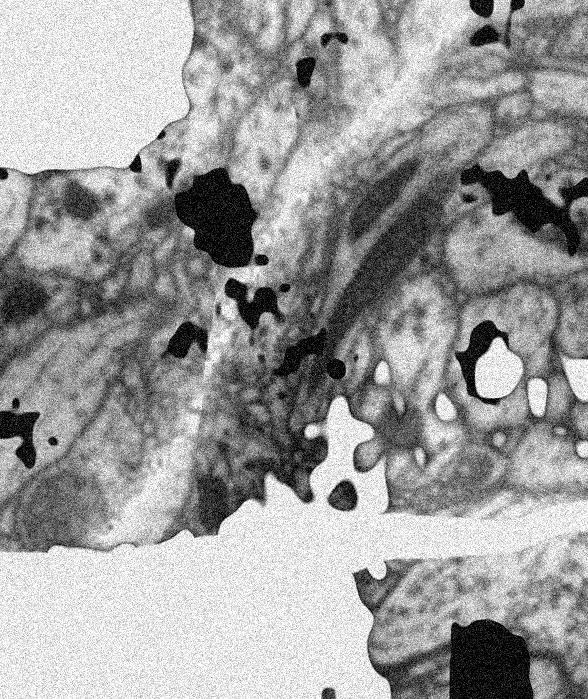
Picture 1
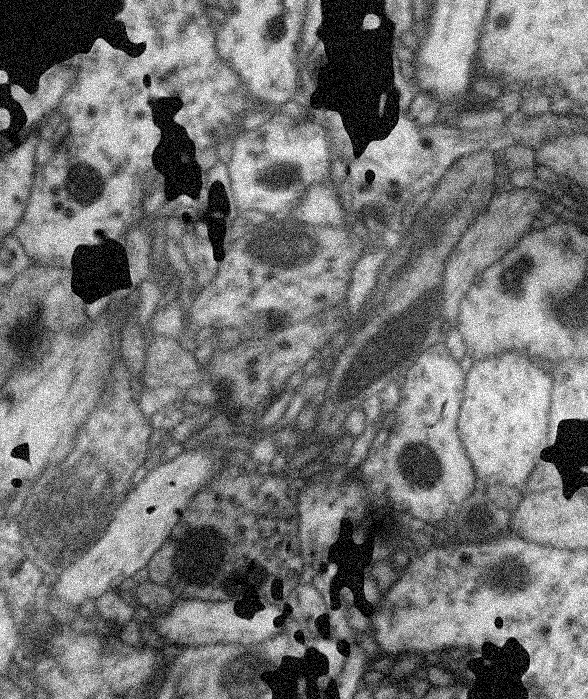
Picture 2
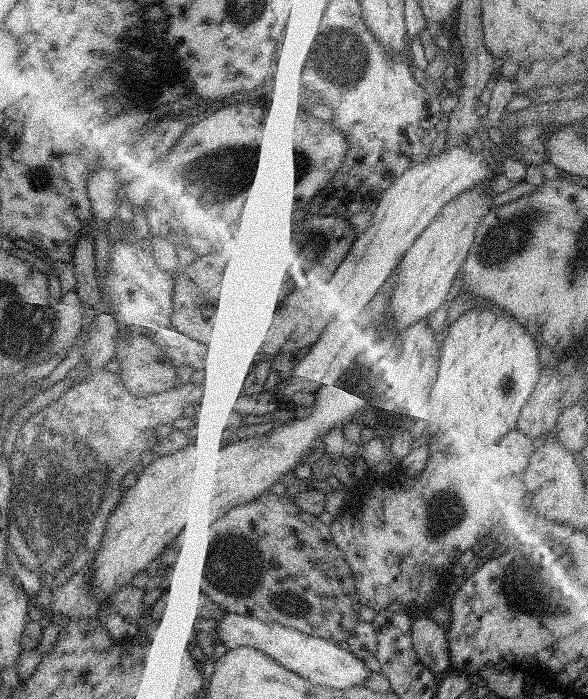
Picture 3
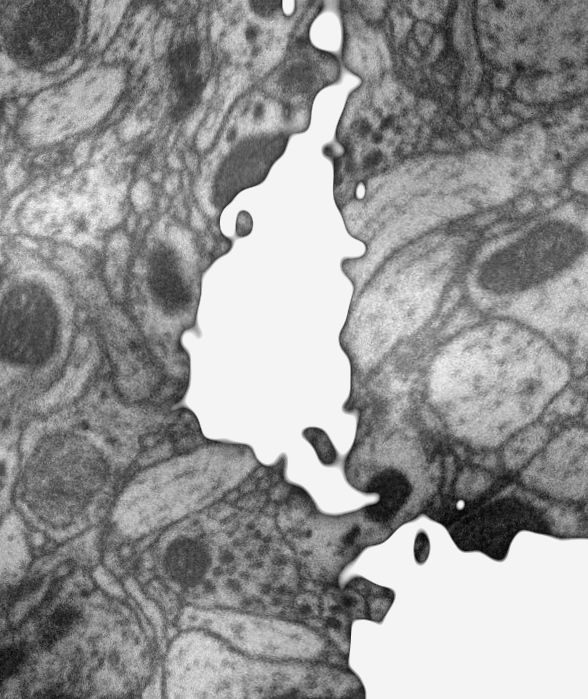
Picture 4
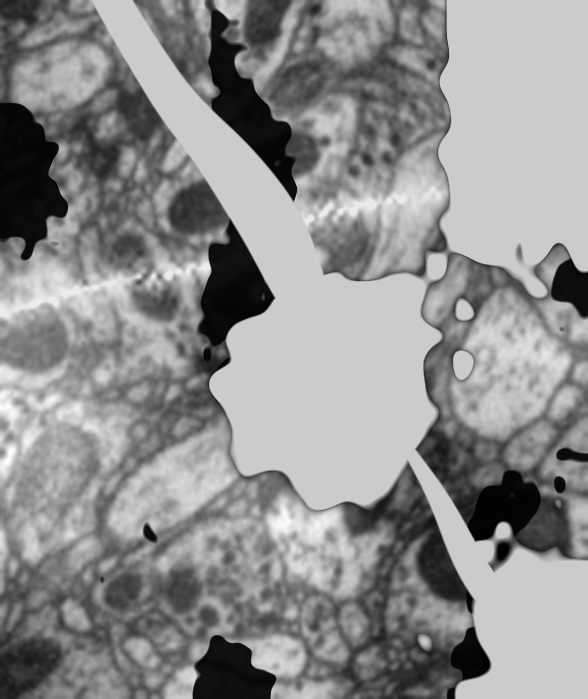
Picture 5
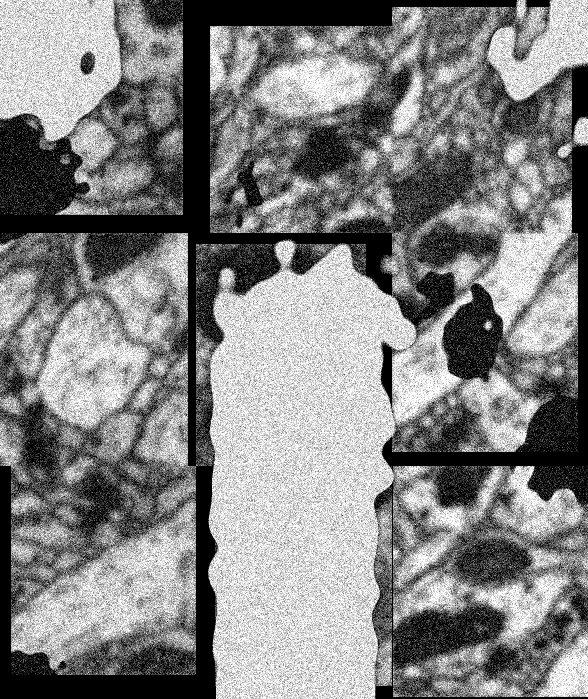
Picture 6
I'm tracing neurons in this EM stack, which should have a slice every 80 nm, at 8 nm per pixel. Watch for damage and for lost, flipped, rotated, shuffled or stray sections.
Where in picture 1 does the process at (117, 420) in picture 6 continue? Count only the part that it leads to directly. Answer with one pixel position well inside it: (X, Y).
(559, 393)

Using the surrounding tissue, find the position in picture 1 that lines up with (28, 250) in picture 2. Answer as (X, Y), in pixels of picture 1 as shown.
(22, 259)

